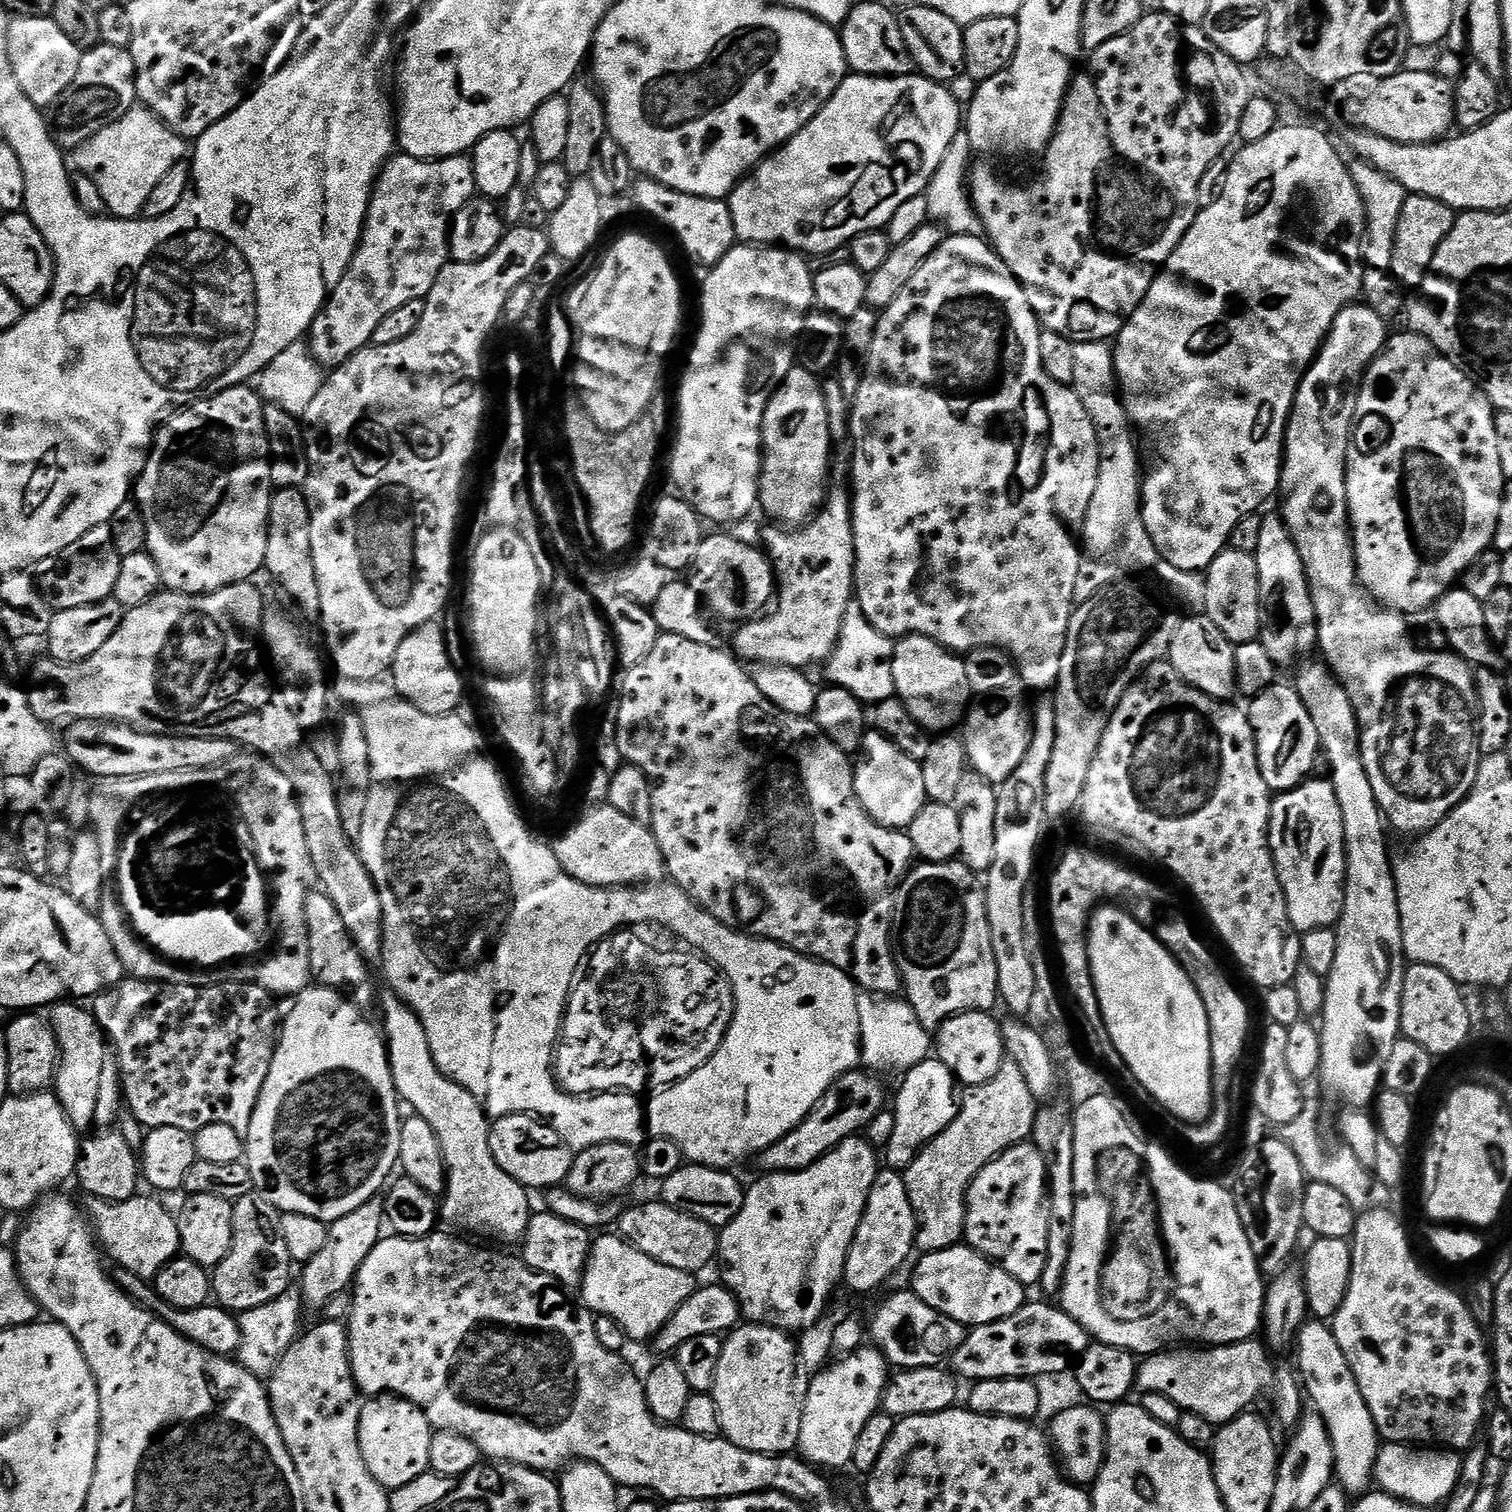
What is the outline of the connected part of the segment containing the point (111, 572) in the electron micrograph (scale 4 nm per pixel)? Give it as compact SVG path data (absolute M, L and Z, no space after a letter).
M106 523L94 526L94 530L86 530L86 534L82 534L78 542L70 542L66 550L58 550L58 554L50 554L50 558L42 558L42 562L34 566L34 575L42 598L46 598L53 612L61 612L109 599L118 583L119 565L120 555L118 546L114 546L112 525Z

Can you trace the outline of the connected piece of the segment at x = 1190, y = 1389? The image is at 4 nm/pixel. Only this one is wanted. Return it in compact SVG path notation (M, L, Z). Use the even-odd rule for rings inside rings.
M1253 1338L1237 1344L1216 1347L1177 1346L1155 1352L1139 1361L1136 1388L1141 1393L1153 1392L1170 1398L1184 1412L1193 1412L1219 1426L1251 1409L1263 1392L1269 1392L1276 1403L1276 1416L1285 1430L1291 1429L1302 1415L1302 1388L1297 1377L1288 1372L1276 1372L1263 1343Z

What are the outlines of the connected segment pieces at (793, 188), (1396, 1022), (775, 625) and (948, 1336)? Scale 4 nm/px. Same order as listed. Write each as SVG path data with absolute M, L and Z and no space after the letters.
M849 74L845 76L844 81L838 86L838 90L832 97L830 97L826 103L822 106L820 113L810 121L809 124L802 130L798 130L798 134L791 136L785 144L780 145L771 156L764 157L751 173L745 175L744 179L740 181L732 190L732 195L727 197L726 203L730 214L734 218L734 230L736 231L737 241L745 244L759 244L761 246L783 246L785 248L793 249L801 254L809 254L808 252L836 252L845 247L852 239L858 234L862 234L866 230L874 230L875 228L883 229L890 222L890 218L894 218L894 210L898 210L898 206L902 206L902 202L906 202L910 198L921 195L927 189L930 178L933 176L935 170L941 165L942 158L945 157L946 150L949 149L950 144L954 140L955 134L958 134L962 130L962 105L954 98L954 94L947 86L941 81L930 80L923 74L913 74L910 76L858 76L855 74Z
M1319 662L1320 664L1303 663L1295 669L1296 680L1294 679L1294 687L1297 694L1302 698L1302 706L1306 706L1306 714L1310 714L1310 719L1314 721L1314 730L1318 730L1318 738L1320 739L1320 750L1322 760L1328 763L1327 775L1330 777L1334 786L1334 794L1338 800L1338 810L1342 812L1342 830L1344 831L1344 849L1346 850L1346 874L1344 875L1344 905L1340 911L1340 918L1335 925L1336 937L1338 938L1338 954L1334 954L1334 966L1330 970L1330 974L1324 980L1325 988L1325 1004L1322 1011L1322 1021L1318 1024L1320 1035L1320 1052L1321 1062L1318 1073L1318 1080L1324 1083L1324 1088L1332 1096L1337 1096L1338 1099L1352 1110L1364 1110L1375 1101L1378 1093L1382 1088L1384 1078L1384 1056L1390 1050L1390 1046L1394 1046L1396 1040L1401 1039L1400 1031L1400 1003L1402 1002L1402 982L1404 981L1404 970L1406 967L1406 957L1404 954L1404 943L1402 942L1402 926L1400 925L1400 911L1398 910L1398 894L1396 893L1396 873L1394 871L1394 860L1390 855L1388 857L1388 836L1384 833L1386 829L1386 821L1384 813L1381 812L1378 802L1374 798L1374 786L1370 786L1370 778L1366 774L1366 766L1362 762L1362 750L1360 749L1360 723L1356 717L1356 711L1352 705L1351 698L1348 697L1348 692L1344 689L1344 685L1336 679L1331 668L1327 663Z
M844 456L840 464L833 463L831 465L830 485L823 510L818 512L812 521L796 529L788 529L784 526L768 526L772 528L765 527L763 529L762 544L776 573L778 595L775 597L774 607L767 615L741 623L737 627L740 629L737 630L731 647L734 649L735 655L749 665L771 666L777 664L778 666L804 670L810 668L813 663L820 663L820 665L825 663L832 656L833 650L836 649L846 610L854 598L856 570L851 491L848 485L849 471L852 468L851 457Z
M911 1290L888 1296L876 1308L870 1320L870 1340L888 1359L893 1369L934 1368L943 1365L962 1346L966 1335L965 1325L946 1318L938 1310L926 1306Z

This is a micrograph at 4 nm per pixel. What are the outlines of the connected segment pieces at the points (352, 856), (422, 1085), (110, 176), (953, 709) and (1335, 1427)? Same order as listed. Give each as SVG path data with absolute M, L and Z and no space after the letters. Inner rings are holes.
M252 582L231 584L222 590L208 592L205 596L191 596L185 592L169 592L167 590L157 592L154 598L150 598L150 602L125 611L124 621L118 626L118 630L114 630L114 638L110 638L110 642L106 642L106 646L102 646L102 650L98 650L98 654L90 654L90 658L77 664L59 664L51 658L43 658L44 660L38 661L32 668L32 685L27 685L26 688L30 710L34 710L34 714L40 721L49 726L57 726L56 724L67 726L74 723L75 720L111 720L121 724L131 724L132 727L138 728L142 732L158 734L159 736L189 736L190 738L210 738L213 736L214 738L234 740L241 745L249 744L252 747L249 749L253 753L270 761L290 782L293 793L300 802L302 826L306 830L306 846L310 849L312 869L316 872L319 887L330 898L330 902L334 902L334 906L338 906L338 914L342 914L342 922L346 924L346 930L350 934L354 946L358 946L362 958L369 962L379 961L384 954L384 915L382 914L380 895L374 886L372 876L366 870L363 855L358 851L357 845L356 848L352 845L355 844L353 837L346 834L346 830L342 826L342 818L338 818L337 781L334 779L333 773L332 776L328 773L328 768L320 761L319 754L304 741L305 729L298 726L298 718L294 718L294 714L290 714L290 706L286 706L283 695L274 687L274 680L270 675L269 665L266 663L266 652L262 647L262 629L266 605L264 605L263 594L254 585L255 583Z
M388 990L385 991L385 996L378 1000L378 1008L380 1004L380 1012L384 1015L384 1024L382 1023L382 1035L388 1045L388 1061L390 1062L390 1070L392 1071L392 1077L394 1078L394 1086L396 1087L396 1095L400 1097L401 1101L405 1105L408 1104L412 1107L411 1111L415 1115L421 1116L429 1126L430 1130L434 1130L434 1134L438 1134L438 1142L442 1146L442 1158L444 1159L444 1165L448 1171L446 1177L446 1195L442 1200L442 1216L449 1220L456 1229L461 1233L473 1232L476 1236L489 1236L492 1240L516 1240L516 1242L523 1241L524 1231L528 1225L528 1219L534 1215L534 1208L528 1205L528 1196L530 1196L529 1189L523 1188L521 1184L514 1178L510 1178L510 1174L506 1174L502 1170L502 1166L498 1166L498 1162L494 1162L494 1154L490 1154L490 1138L488 1137L488 1130L490 1127L490 1117L487 1112L484 1111L484 1107L478 1102L478 1098L474 1098L474 1094L470 1094L470 1090L466 1090L462 1086L458 1086L458 1082L454 1082L450 1078L446 1078L442 1074L442 1070L438 1070L438 1066L434 1062L434 1054L430 1054L430 1042L426 1042L426 1030L422 1030L422 1022L414 1014L414 1010L409 1004L404 1003L395 992Z
M137 106L129 110L121 120L98 130L98 134L94 134L89 140L82 142L82 146L75 148L70 156L70 164L79 175L94 181L94 186L98 186L98 191L102 194L105 209L115 219L130 220L143 213L146 198L154 194L154 186L158 186L158 182L162 182L162 178L170 174L174 165L185 159L184 144L186 144L185 137L179 136L174 129L163 124L147 108Z
M901 636L892 649L892 686L895 695L914 714L916 721L933 734L944 734L965 719L969 707L970 689L966 682L966 666L957 653L943 648L925 636Z
M1308 1320L1301 1325L1294 1342L1294 1350L1298 1352L1296 1360L1303 1389L1307 1397L1309 1394L1313 1409L1323 1419L1330 1434L1335 1456L1335 1479L1345 1493L1352 1496L1363 1495L1369 1489L1374 1476L1380 1439L1373 1416L1358 1390L1353 1371L1346 1362L1346 1356L1342 1353L1338 1340L1334 1338L1331 1327L1317 1320Z

